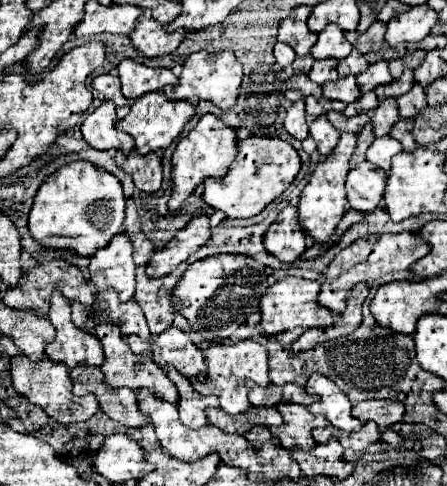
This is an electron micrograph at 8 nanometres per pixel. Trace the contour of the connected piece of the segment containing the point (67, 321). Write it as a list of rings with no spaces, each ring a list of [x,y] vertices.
[[[55,289],[51,297],[49,321],[57,331],[55,339],[45,347],[45,353],[51,361],[65,363],[69,369],[77,365],[103,363],[101,341],[93,333],[75,327],[75,323],[71,321],[71,303],[63,297],[59,289]]]

